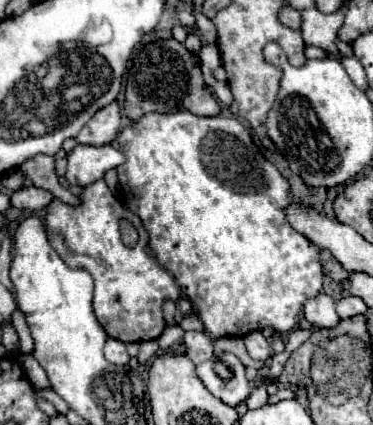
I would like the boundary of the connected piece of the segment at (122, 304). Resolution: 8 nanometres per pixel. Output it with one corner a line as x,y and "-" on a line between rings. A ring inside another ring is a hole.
104,179
84,187
80,207
72,207
60,199
54,199
46,211
46,233
50,245
70,269
86,269
92,275
94,313
110,337
124,343
140,343
160,337
166,327
162,303
166,299
178,301
180,289
174,277
150,255
148,235
138,215
120,205
-
122,219
128,219
140,235
138,245
132,249
124,247
120,241
118,225

